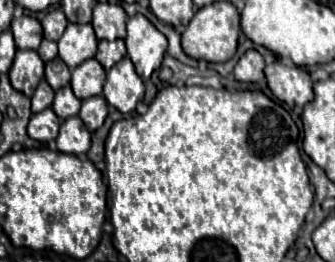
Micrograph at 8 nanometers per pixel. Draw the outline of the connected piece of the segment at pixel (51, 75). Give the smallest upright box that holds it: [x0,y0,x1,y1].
[45,57,71,91]

